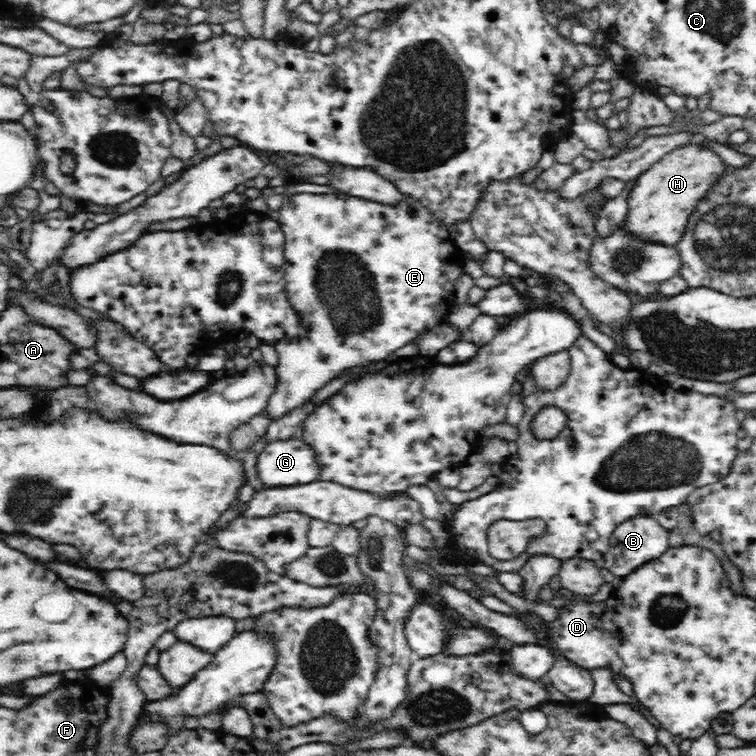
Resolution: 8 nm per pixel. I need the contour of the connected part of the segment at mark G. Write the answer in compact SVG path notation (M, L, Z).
M303 439L269 441L255 457L255 475L260 480L260 491L317 480L319 466Z

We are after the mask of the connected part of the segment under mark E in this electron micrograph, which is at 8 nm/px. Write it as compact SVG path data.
M310 192L294 193L284 195L282 205L278 210L278 225L284 236L284 279L285 292L287 293L289 303L298 315L299 324L303 331L292 340L278 340L272 346L277 352L278 362L276 372L278 377L278 386L276 392L268 399L263 414L275 421L286 416L288 412L295 408L302 407L307 400L322 388L327 382L337 378L341 370L350 368L350 366L360 366L372 361L380 361L387 358L388 355L403 348L418 336L416 332L434 328L436 324L444 322L445 316L453 306L455 297L452 296L454 283L463 274L463 265L466 257L463 256L460 248L455 244L450 235L447 225L439 220L418 198L404 195L398 204L387 204L374 200L367 200L360 196L351 196L350 194L337 192L324 192L324 194L310 194Z

